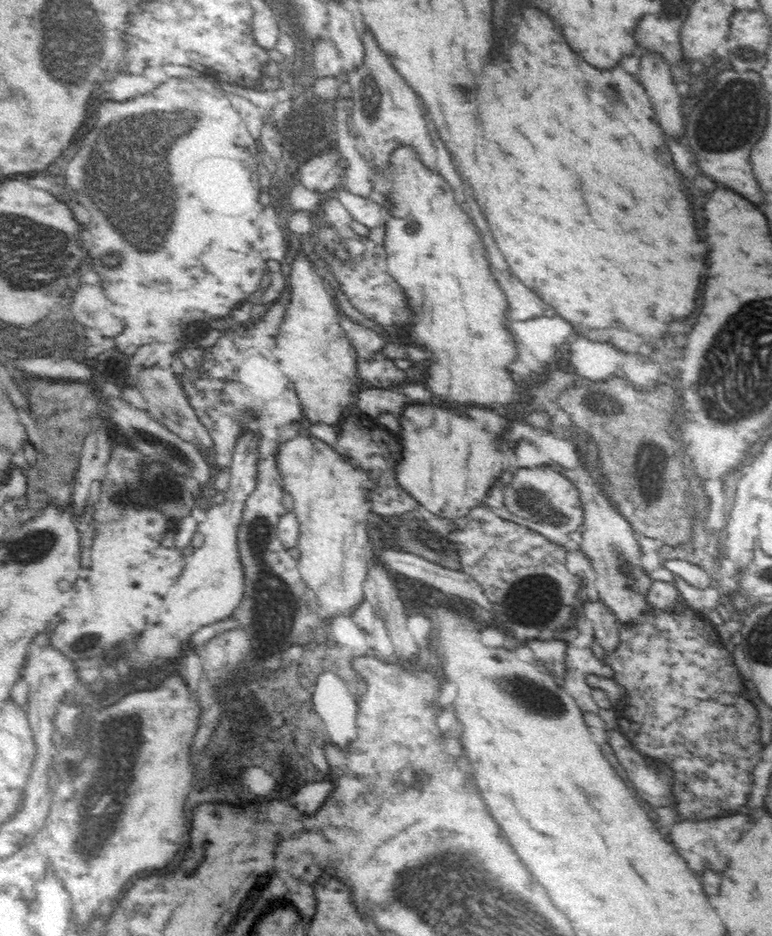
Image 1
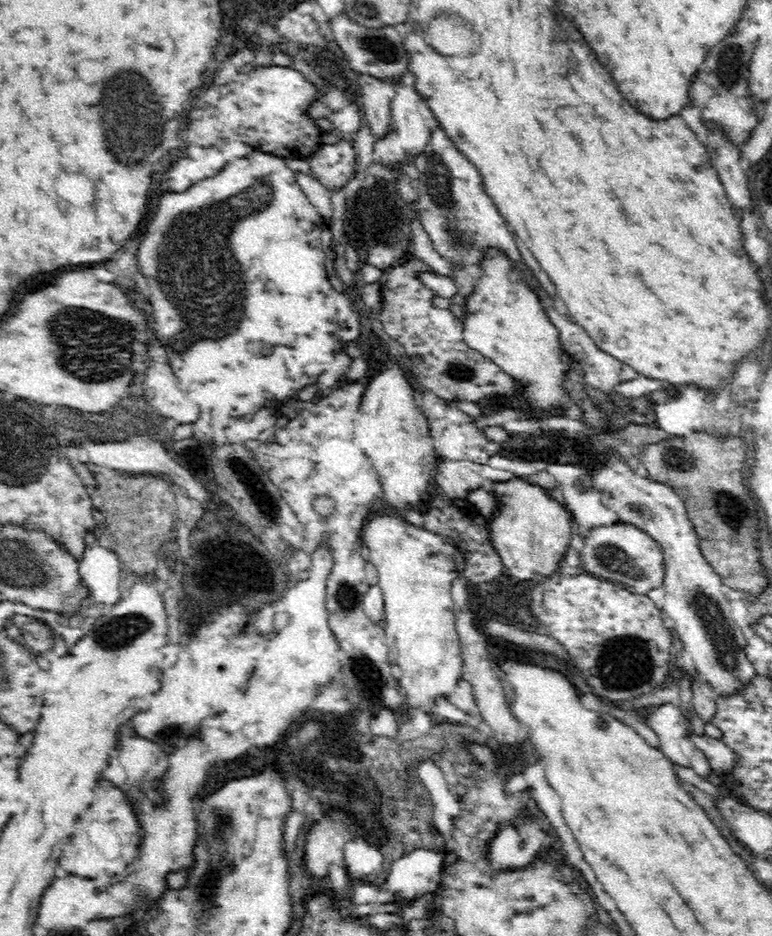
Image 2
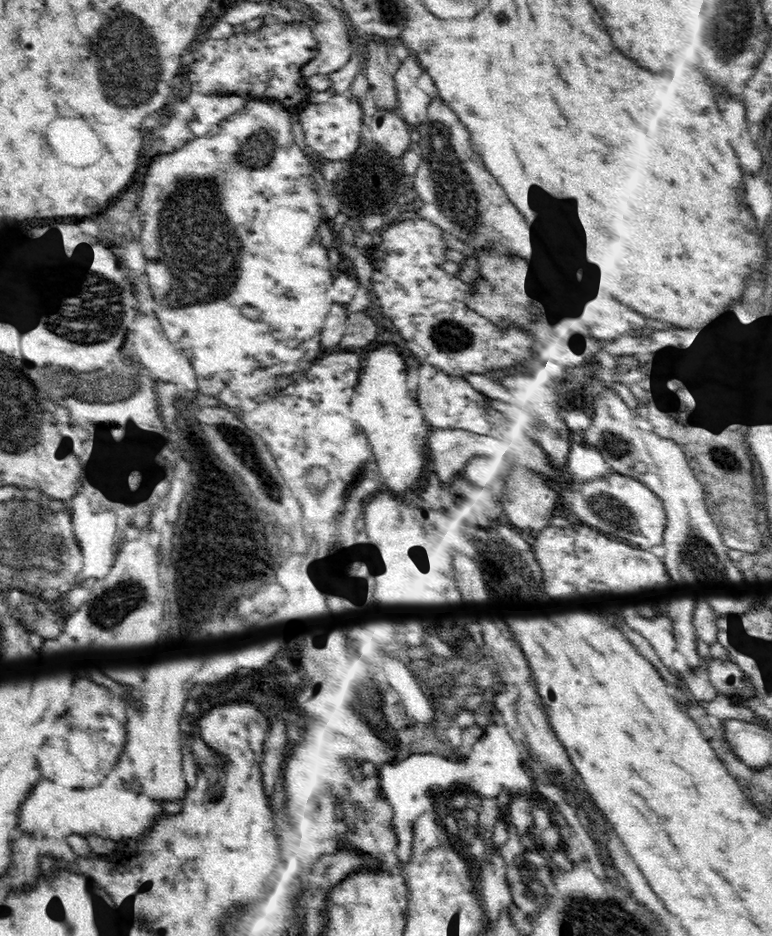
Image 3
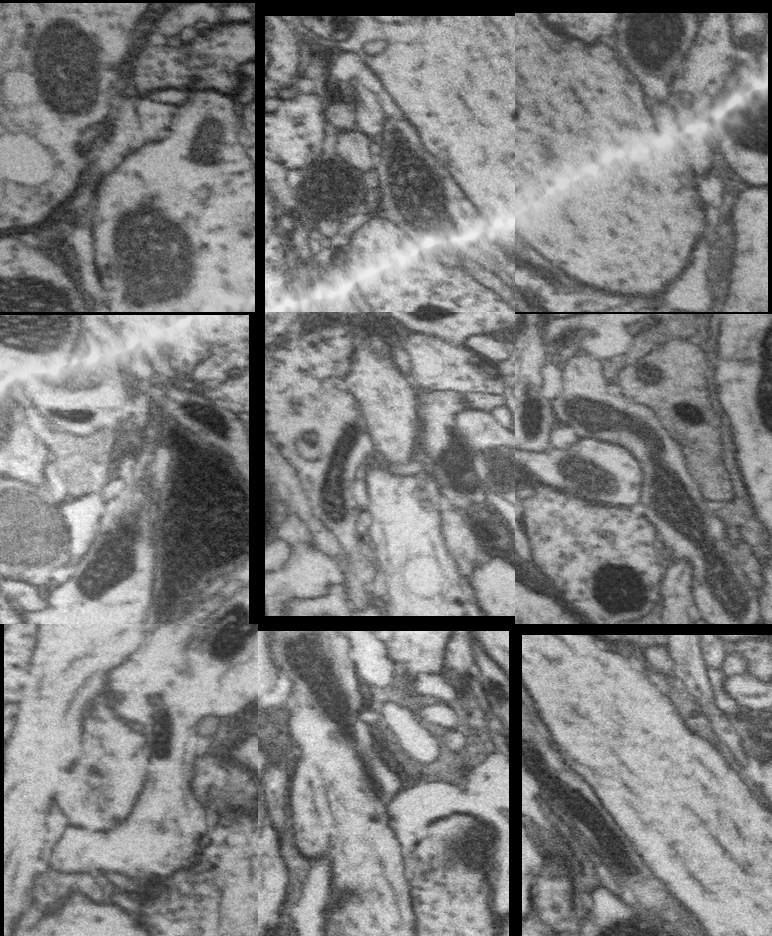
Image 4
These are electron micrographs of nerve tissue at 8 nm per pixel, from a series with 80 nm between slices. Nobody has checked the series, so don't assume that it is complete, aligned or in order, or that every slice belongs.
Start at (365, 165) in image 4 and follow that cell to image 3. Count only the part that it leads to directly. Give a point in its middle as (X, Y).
(388, 129)

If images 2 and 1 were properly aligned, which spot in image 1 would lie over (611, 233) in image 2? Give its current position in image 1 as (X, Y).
(537, 167)

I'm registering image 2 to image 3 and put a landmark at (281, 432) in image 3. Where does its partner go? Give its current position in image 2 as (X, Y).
(280, 459)

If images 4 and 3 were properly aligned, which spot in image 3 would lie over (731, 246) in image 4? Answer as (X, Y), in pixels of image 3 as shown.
(767, 265)

